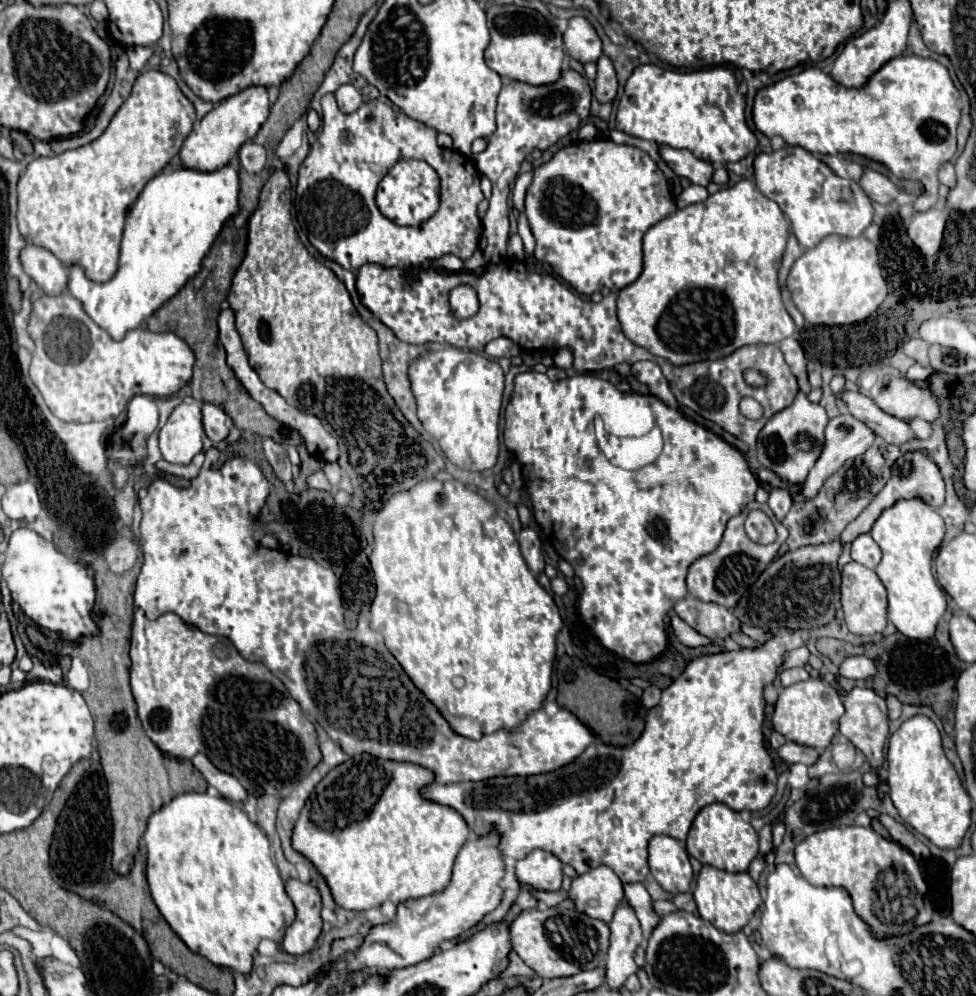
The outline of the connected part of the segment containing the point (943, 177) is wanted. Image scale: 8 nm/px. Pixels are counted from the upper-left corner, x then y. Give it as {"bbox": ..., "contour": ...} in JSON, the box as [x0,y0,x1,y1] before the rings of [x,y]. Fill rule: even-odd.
{"bbox":[938,162,956,188],"contour":[[[952,162],[942,164],[938,178],[940,178],[940,182],[942,182],[942,184],[946,184],[948,188],[954,188],[954,186],[956,186],[956,172],[954,172],[954,164],[952,164]]]}

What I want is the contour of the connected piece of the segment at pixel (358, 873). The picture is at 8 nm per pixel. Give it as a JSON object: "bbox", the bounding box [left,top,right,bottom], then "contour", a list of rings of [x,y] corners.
{"bbox":[292,754,470,924],"contour":[[[360,754],[360,756],[354,756],[350,760],[346,760],[344,764],[340,764],[338,768],[332,768],[322,780],[320,784],[316,786],[316,802],[318,802],[318,808],[314,804],[308,804],[302,812],[300,812],[300,818],[294,826],[294,834],[292,834],[292,846],[304,854],[310,862],[314,862],[314,866],[324,874],[330,890],[332,890],[332,896],[336,900],[338,906],[346,908],[346,910],[368,910],[368,908],[382,907],[385,908],[385,916],[382,918],[380,924],[391,922],[396,915],[396,904],[404,902],[404,900],[410,900],[410,898],[422,898],[422,896],[430,896],[430,894],[436,894],[436,892],[442,892],[446,888],[446,884],[450,884],[450,876],[452,876],[452,866],[454,866],[454,860],[458,856],[458,850],[462,848],[462,844],[468,840],[470,836],[470,828],[466,824],[466,820],[450,806],[444,806],[444,804],[438,804],[438,802],[432,802],[428,798],[424,798],[420,794],[422,786],[424,784],[432,784],[434,782],[434,772],[430,772],[428,768],[422,768],[418,764],[410,764],[410,762],[394,762],[394,760],[382,760],[382,758],[374,758],[370,754]]]}

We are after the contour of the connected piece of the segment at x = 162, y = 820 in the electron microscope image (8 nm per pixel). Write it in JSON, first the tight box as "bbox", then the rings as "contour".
{"bbox":[144,792,296,976],"contour":[[[196,792],[180,794],[170,804],[162,806],[158,812],[154,812],[150,816],[148,828],[146,828],[146,834],[144,834],[144,842],[146,842],[146,848],[148,848],[148,884],[150,884],[150,892],[154,894],[154,902],[158,906],[160,914],[170,924],[170,928],[182,938],[182,942],[192,952],[208,958],[216,966],[224,966],[224,968],[230,968],[234,972],[240,972],[240,974],[248,976],[250,968],[252,968],[254,952],[256,952],[260,940],[268,938],[268,940],[274,940],[274,942],[282,942],[282,936],[284,936],[286,928],[294,922],[296,910],[294,910],[294,904],[292,904],[290,896],[284,890],[284,880],[280,878],[278,866],[274,864],[274,858],[272,858],[272,852],[270,852],[270,842],[268,842],[266,834],[260,830],[260,826],[252,824],[250,818],[238,806],[230,804],[226,798],[212,798],[206,792],[204,794],[196,794]]]}

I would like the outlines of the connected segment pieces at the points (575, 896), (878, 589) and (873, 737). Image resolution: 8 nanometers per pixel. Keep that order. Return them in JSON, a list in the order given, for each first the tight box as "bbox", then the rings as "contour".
[{"bbox":[568,866,624,924],"contour":[[[598,866],[572,880],[568,898],[580,912],[608,924],[624,900],[624,886],[608,866]]]},{"bbox":[840,562,888,634],"contour":[[[848,562],[842,570],[840,594],[842,594],[844,620],[852,634],[878,634],[886,628],[886,622],[888,622],[886,620],[886,588],[874,570],[858,562]]]},{"bbox":[840,688,888,772],"contour":[[[852,688],[844,698],[844,716],[840,718],[840,734],[846,736],[878,772],[884,764],[884,744],[888,738],[888,708],[886,700],[870,688]]]}]

